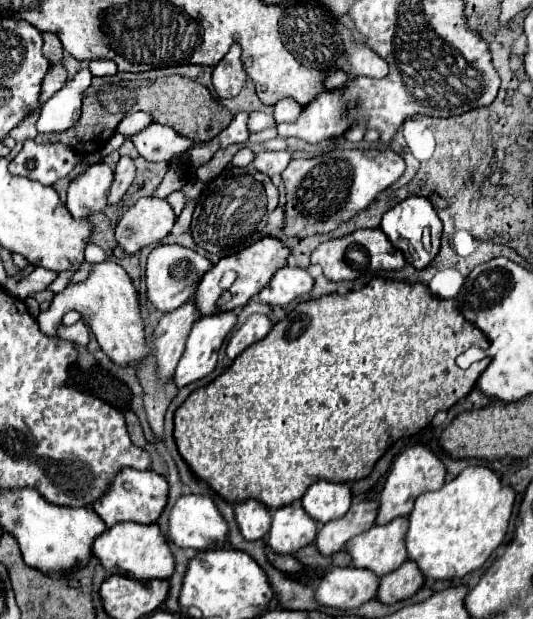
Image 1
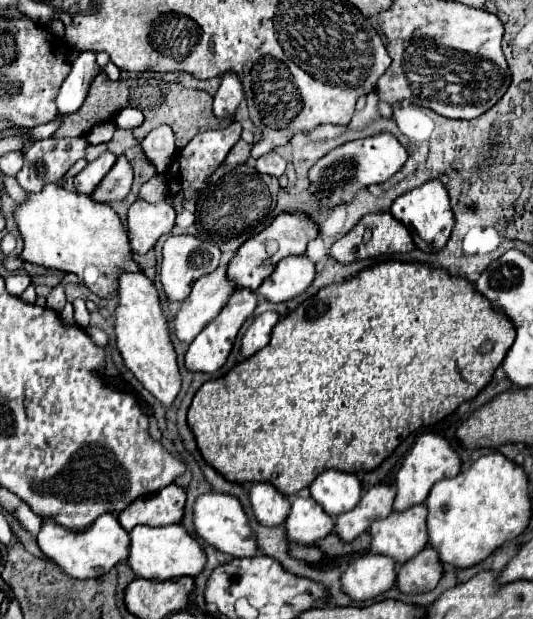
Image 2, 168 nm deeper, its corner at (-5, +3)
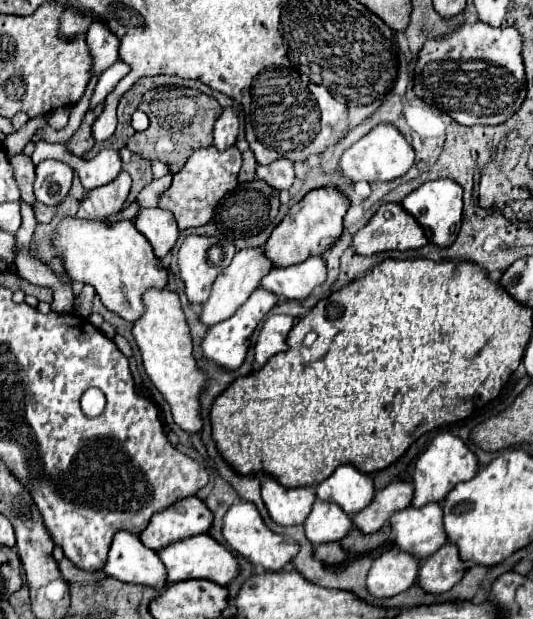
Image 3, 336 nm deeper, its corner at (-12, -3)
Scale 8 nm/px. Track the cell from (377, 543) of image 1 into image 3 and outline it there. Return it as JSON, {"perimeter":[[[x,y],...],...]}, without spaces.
{"perimeter":[[[436,502],[422,508],[408,506],[396,512],[390,518],[390,526],[396,546],[422,560],[432,556],[448,540],[442,524],[442,506]]]}

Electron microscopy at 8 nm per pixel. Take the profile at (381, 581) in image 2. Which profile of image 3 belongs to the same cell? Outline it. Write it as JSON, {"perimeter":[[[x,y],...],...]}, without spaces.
{"perimeter":[[[392,548],[378,556],[368,572],[368,592],[386,598],[408,590],[418,578],[420,560],[400,548]]]}

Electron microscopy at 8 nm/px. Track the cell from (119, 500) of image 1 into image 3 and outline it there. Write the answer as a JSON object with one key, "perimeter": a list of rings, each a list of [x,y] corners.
{"perimeter":[[[190,496],[176,502],[168,510],[154,514],[148,528],[140,534],[140,540],[150,550],[158,552],[172,542],[206,534],[212,528],[212,522],[214,514],[208,510],[208,506],[200,498]]]}

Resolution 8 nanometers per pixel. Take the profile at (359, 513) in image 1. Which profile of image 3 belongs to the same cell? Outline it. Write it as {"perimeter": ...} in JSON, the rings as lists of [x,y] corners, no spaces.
{"perimeter":[[[392,482],[384,490],[376,492],[370,506],[360,510],[360,514],[354,516],[354,526],[360,528],[364,534],[378,532],[384,522],[398,510],[404,510],[412,502],[412,484],[410,482]]]}

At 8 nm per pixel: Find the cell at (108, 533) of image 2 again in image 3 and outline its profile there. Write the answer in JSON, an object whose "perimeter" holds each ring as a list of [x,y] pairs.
{"perimeter":[[[118,532],[114,536],[108,562],[104,564],[102,572],[132,584],[144,584],[152,588],[168,586],[158,554],[146,548],[140,538],[130,532]]]}

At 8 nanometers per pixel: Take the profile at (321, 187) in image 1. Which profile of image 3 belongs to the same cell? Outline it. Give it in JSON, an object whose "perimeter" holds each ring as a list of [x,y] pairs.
{"perimeter":[[[378,124],[342,154],[340,170],[348,180],[354,180],[354,182],[358,180],[388,182],[406,174],[412,164],[414,164],[414,148],[410,146],[410,142],[392,124]]]}

